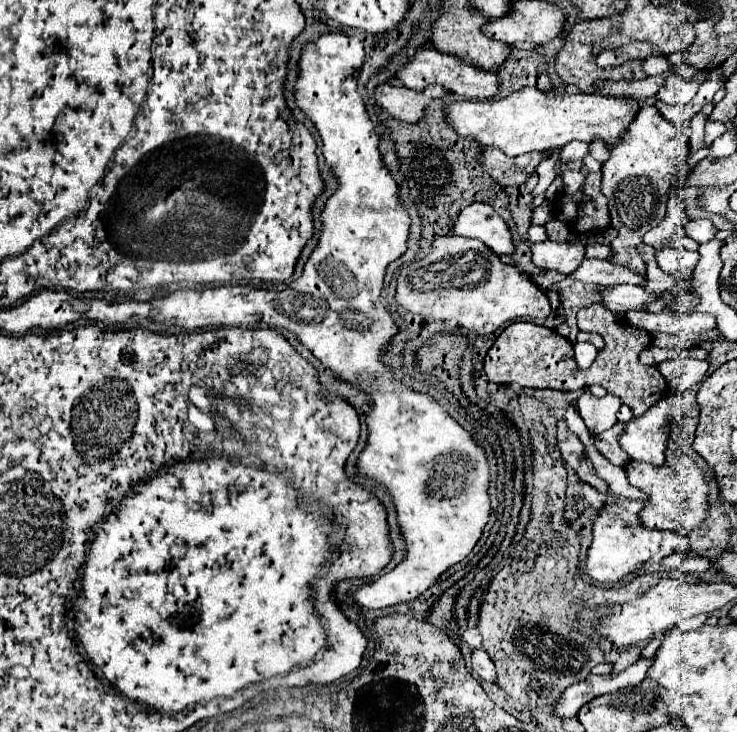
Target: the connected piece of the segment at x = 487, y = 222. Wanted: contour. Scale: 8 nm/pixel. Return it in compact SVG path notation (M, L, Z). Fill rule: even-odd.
M472 203L456 219L456 225L450 227L452 235L480 239L488 249L498 255L514 253L512 235L504 219L486 203Z

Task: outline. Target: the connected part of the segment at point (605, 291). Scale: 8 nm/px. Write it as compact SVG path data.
M614 285L600 287L600 305L606 305L610 311L634 311L642 309L648 301L654 301L658 295L648 295L640 285Z

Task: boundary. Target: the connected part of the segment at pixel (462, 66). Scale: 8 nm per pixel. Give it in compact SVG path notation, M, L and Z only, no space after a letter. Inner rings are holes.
M418 47L414 57L402 65L402 69L396 73L396 79L406 85L408 89L424 89L430 83L438 83L446 87L448 91L466 97L466 99L492 99L498 93L498 83L500 79L496 77L494 71L484 71L474 65L464 63L460 57L446 55L436 51L434 47Z

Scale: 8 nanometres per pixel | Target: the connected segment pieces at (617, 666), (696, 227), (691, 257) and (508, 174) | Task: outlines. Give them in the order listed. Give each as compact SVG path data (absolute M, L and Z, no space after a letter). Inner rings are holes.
M628 647L628 649L622 649L620 653L618 653L618 661L614 663L614 667L612 667L612 673L620 673L620 671L624 671L624 669L628 669L634 661L638 661L638 657L640 657L640 647Z
M694 219L694 221L690 221L690 223L686 225L688 237L692 237L692 239L698 241L698 243L706 243L706 241L714 239L716 231L718 231L718 229L716 229L716 227L712 225L712 221L708 221L708 219Z
M662 247L656 253L656 261L660 265L660 269L668 275L672 275L676 281L684 279L688 281L692 277L692 271L698 263L698 253L696 251L688 251L684 247L672 249L672 247Z
M484 149L482 153L482 171L488 173L498 185L524 185L526 179L534 173L536 165L544 159L542 153L528 153L518 157L508 157L498 149Z

